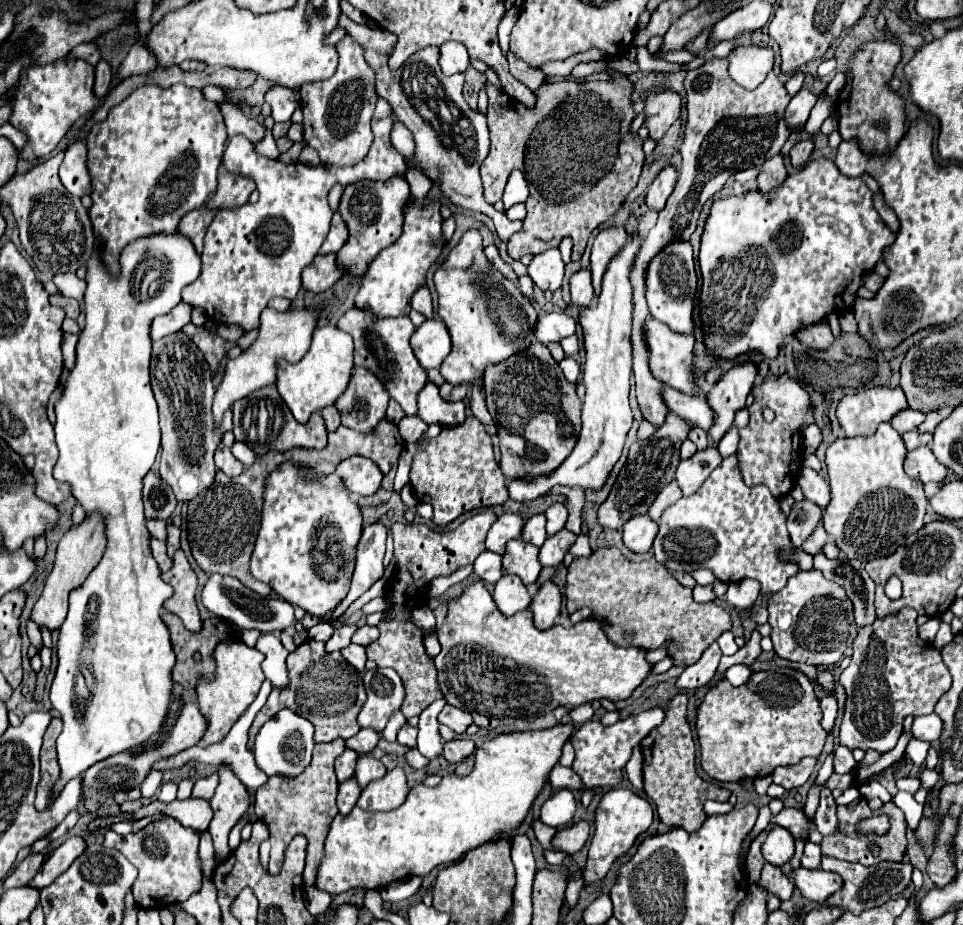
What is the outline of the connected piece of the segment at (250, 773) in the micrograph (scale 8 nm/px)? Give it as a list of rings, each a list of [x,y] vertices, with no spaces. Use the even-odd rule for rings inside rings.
[[[266,679],[261,685],[259,693],[255,698],[255,702],[247,708],[247,712],[243,712],[243,716],[235,722],[235,726],[231,728],[231,732],[225,736],[225,740],[223,740],[221,744],[209,746],[209,748],[199,748],[199,746],[193,746],[193,748],[189,748],[189,752],[181,752],[181,756],[171,756],[169,760],[161,760],[161,764],[155,764],[153,768],[157,768],[157,770],[179,768],[179,766],[183,766],[183,764],[185,764],[185,762],[189,762],[189,760],[197,760],[197,762],[205,762],[205,764],[213,764],[213,766],[219,766],[219,764],[229,764],[229,766],[235,770],[235,774],[243,780],[243,784],[247,786],[249,794],[255,794],[255,792],[257,792],[257,788],[259,788],[259,786],[263,786],[263,784],[269,780],[269,776],[267,776],[265,772],[261,772],[261,768],[255,764],[253,750],[249,748],[249,728],[251,728],[251,724],[253,724],[255,714],[259,712],[259,708],[264,706],[265,702],[267,702],[267,698],[272,688],[271,682]]]

